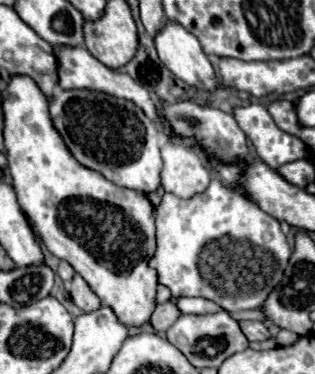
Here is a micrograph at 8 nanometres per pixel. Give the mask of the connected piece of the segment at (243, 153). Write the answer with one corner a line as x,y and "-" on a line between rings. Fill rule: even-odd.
180,101
180,103
162,103
166,119
172,123
174,133
180,133
184,137
196,137
198,145
208,149
214,157
248,157
246,147
246,135
238,127
232,115
214,109
214,107
200,107
192,101

